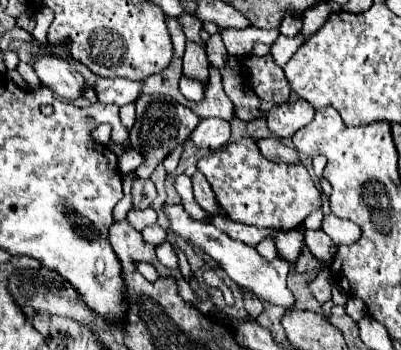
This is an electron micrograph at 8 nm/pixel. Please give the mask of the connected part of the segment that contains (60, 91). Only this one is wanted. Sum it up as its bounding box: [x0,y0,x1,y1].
[33,55,85,99]

